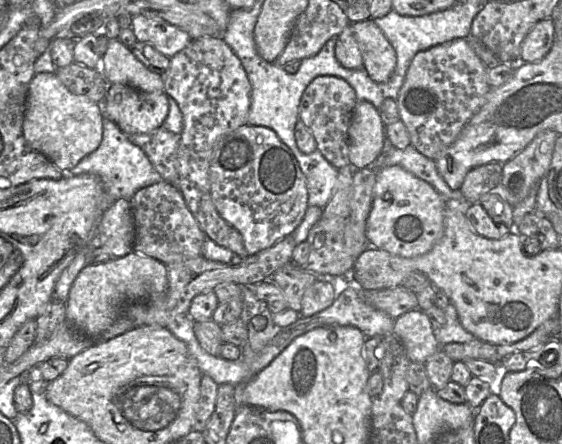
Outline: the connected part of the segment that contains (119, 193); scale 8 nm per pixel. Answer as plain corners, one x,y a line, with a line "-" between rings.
104,99
97,104
101,107
103,115
101,143
96,150
84,157
65,175
96,175
102,183
105,194
105,209
108,209
115,201
119,199
130,200
138,190
156,184
162,181
162,178
154,169
143,150
129,141
119,127
108,116
105,116

